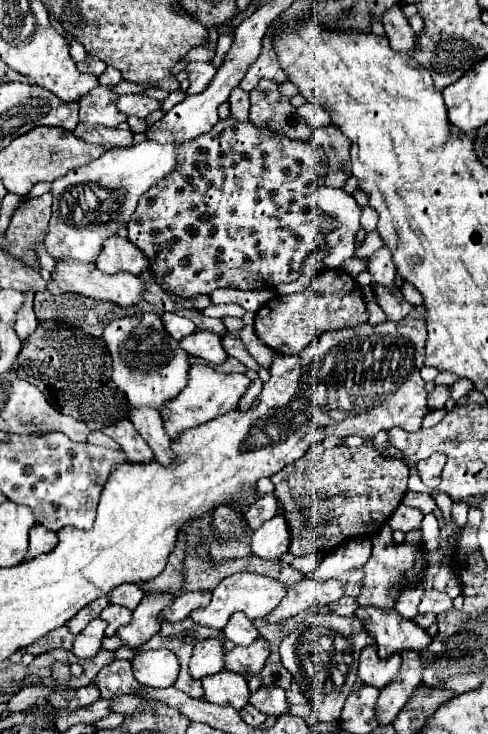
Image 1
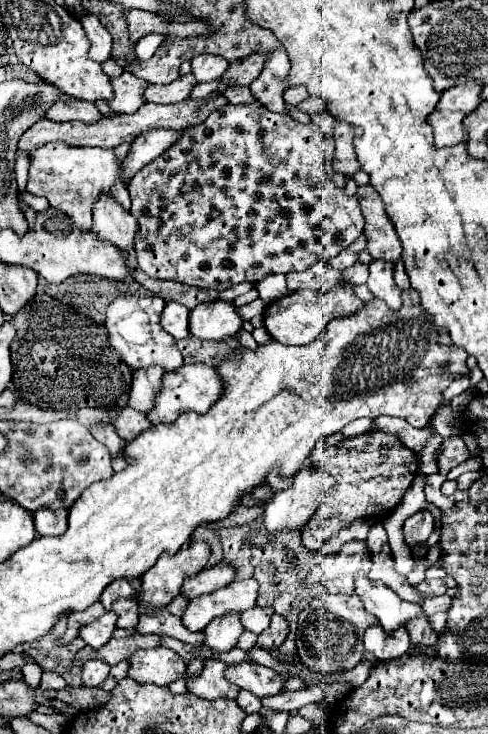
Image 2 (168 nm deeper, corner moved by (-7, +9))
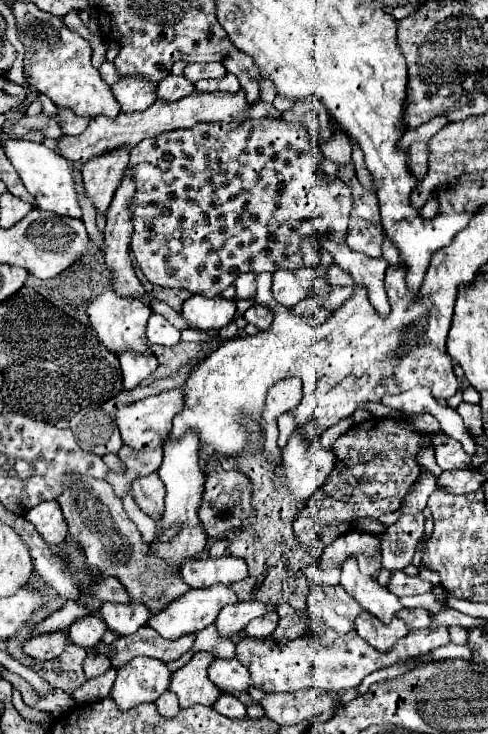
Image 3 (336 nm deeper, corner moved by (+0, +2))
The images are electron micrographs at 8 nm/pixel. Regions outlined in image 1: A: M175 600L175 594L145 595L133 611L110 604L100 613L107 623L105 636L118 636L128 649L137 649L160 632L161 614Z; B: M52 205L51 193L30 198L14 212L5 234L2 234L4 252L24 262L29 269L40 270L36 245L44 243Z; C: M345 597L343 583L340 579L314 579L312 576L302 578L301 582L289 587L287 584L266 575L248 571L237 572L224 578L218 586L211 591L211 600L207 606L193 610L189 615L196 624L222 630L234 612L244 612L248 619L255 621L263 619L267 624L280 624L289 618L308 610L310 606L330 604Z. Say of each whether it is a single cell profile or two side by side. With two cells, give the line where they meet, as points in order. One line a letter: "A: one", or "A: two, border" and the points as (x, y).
A: two, border (132, 611), (130, 620), (126, 625), (122, 625), (115, 632), (115, 635)
B: one
C: two, border (289, 587), (286, 596), (262, 618)

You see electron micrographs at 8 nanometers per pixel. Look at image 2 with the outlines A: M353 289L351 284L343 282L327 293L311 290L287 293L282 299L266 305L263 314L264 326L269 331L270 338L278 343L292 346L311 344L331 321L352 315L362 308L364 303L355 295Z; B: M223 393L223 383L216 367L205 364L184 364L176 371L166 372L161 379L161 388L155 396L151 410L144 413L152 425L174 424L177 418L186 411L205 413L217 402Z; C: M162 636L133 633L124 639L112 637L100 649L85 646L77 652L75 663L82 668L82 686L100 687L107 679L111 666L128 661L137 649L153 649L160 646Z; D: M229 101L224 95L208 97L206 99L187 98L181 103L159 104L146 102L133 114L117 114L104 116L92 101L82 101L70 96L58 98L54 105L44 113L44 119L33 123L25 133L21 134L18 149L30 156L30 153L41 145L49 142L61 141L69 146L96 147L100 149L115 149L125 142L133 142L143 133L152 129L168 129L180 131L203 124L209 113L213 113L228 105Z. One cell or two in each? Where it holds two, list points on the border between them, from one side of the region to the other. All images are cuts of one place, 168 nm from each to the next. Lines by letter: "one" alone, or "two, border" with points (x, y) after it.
A: one
B: one
C: two, border (82, 666), (89, 659), (104, 660), (110, 666)
D: two, border (103, 116), (93, 122), (83, 122), (81, 120), (56, 122), (46, 117), (44, 118)

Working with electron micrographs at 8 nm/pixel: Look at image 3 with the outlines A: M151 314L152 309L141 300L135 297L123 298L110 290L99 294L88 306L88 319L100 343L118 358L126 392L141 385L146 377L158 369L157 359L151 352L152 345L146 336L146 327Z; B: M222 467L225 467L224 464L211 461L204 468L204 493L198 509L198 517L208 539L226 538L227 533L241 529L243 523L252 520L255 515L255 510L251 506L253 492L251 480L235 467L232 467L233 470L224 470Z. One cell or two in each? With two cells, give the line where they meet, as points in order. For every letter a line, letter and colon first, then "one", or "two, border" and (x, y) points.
A: two, border (150, 352), (135, 353), (130, 350), (124, 350), (117, 357)
B: one

